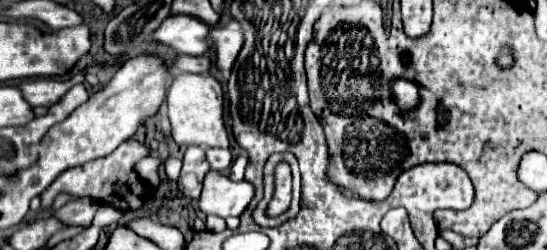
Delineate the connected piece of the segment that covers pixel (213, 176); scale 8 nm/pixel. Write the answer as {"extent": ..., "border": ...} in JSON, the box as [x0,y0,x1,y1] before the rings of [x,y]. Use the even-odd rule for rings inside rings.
{"extent":[198,170,254,218],"border":[[[210,170],[204,178],[204,188],[198,200],[198,208],[204,214],[216,214],[220,218],[240,216],[254,196],[250,182],[232,182],[228,176]]]}

